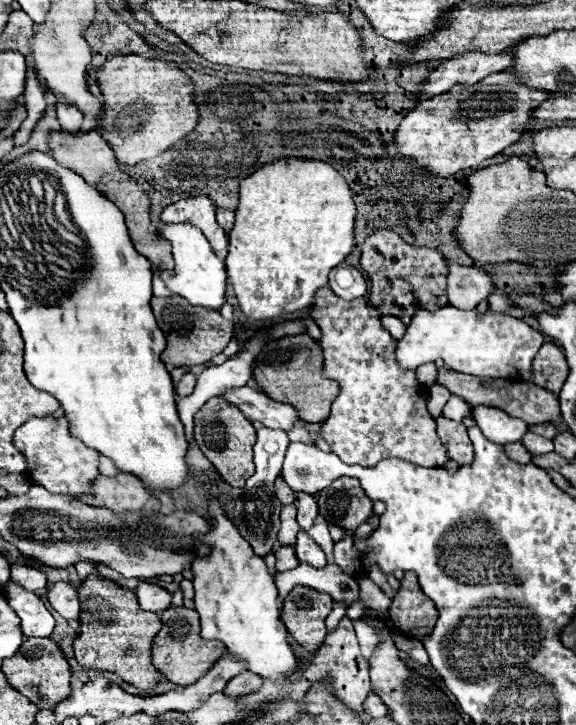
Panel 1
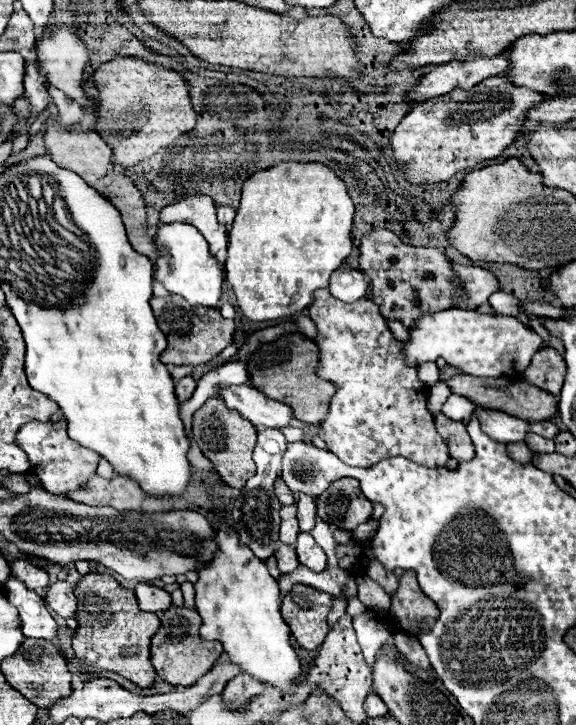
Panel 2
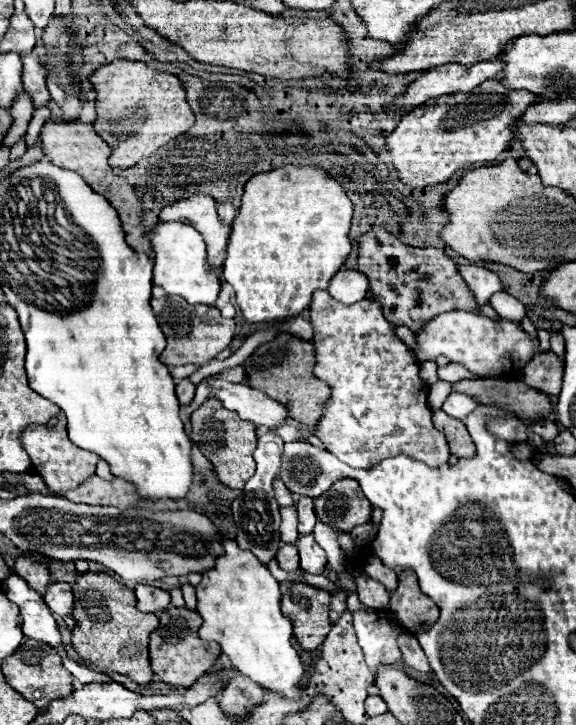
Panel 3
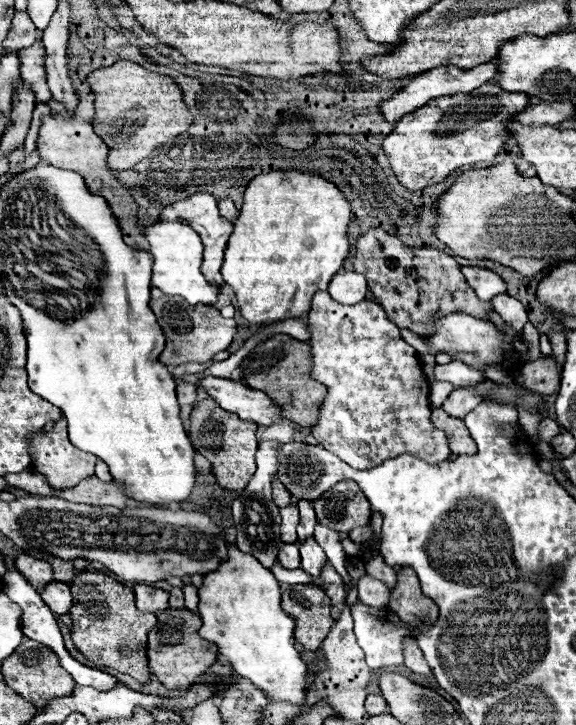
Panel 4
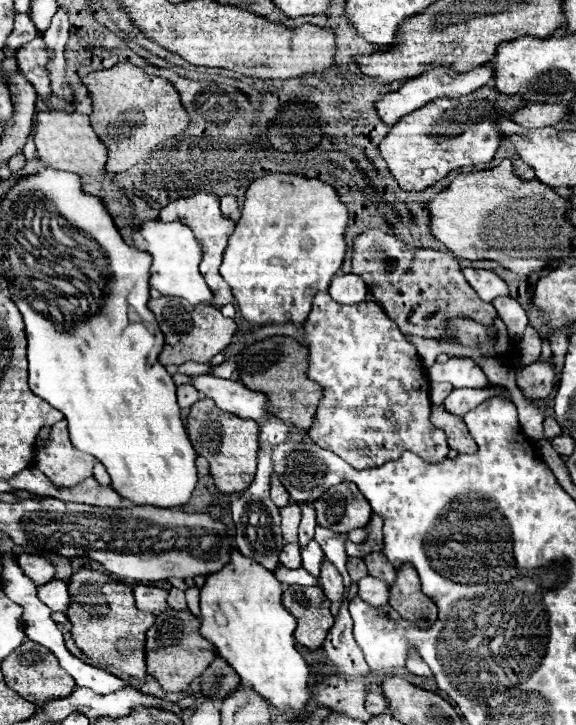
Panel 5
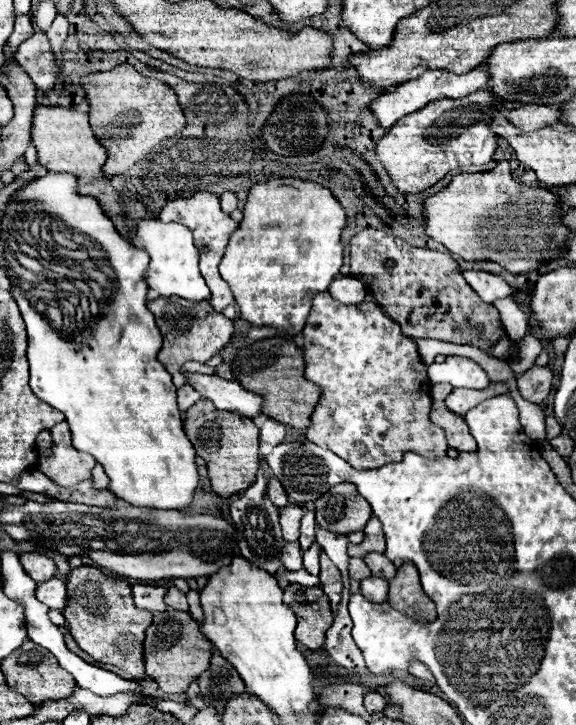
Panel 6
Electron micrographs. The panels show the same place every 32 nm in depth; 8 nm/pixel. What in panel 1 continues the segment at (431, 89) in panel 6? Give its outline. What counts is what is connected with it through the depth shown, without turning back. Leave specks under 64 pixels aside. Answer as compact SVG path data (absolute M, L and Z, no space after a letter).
M470 50L466 54L454 56L446 62L442 62L432 74L430 80L426 80L428 84L422 86L422 90L418 92L418 98L430 98L436 96L440 92L450 90L454 84L476 84L478 80L486 78L488 74L496 74L502 72L506 68L510 68L514 62L512 52L500 52L500 54L486 54L480 50Z

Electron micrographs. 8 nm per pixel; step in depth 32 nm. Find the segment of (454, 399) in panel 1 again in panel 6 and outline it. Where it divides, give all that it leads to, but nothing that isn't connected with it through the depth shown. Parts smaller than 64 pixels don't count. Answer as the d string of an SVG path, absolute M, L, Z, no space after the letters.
M496 382L496 384L490 384L488 388L484 390L468 390L468 388L454 388L450 392L450 396L446 398L446 406L450 412L458 414L458 416L464 416L468 410L472 410L474 406L478 406L482 400L486 398L492 398L496 394L506 394L508 392L508 386L502 384L502 382Z

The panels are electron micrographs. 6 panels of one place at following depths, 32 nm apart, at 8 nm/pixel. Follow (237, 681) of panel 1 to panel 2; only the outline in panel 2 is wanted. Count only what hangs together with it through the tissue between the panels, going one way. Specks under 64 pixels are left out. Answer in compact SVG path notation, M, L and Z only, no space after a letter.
M238 674L236 678L232 678L226 684L222 696L226 702L240 706L240 704L248 702L252 696L258 696L262 690L264 690L264 684L260 680L252 678L250 674Z

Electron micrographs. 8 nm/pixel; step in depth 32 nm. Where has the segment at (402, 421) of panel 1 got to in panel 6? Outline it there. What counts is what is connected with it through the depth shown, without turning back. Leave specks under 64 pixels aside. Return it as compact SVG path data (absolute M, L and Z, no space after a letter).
M318 292L310 316L302 330L302 348L306 350L304 376L322 388L322 398L312 414L306 438L322 448L332 450L356 470L372 470L388 462L398 462L402 452L414 452L428 460L446 456L448 444L442 428L430 424L430 386L426 366L422 364L416 344L402 334L378 304L340 304L328 292Z

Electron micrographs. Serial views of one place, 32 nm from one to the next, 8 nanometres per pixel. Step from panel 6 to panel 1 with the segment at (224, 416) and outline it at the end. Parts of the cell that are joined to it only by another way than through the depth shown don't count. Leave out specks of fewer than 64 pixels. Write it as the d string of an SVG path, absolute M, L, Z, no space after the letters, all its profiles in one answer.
M222 396L208 400L200 408L198 416L194 416L194 440L204 452L204 456L214 464L222 480L228 482L230 486L242 488L244 482L254 474L252 446L256 442L256 430L250 424L250 420L244 418L242 412Z

